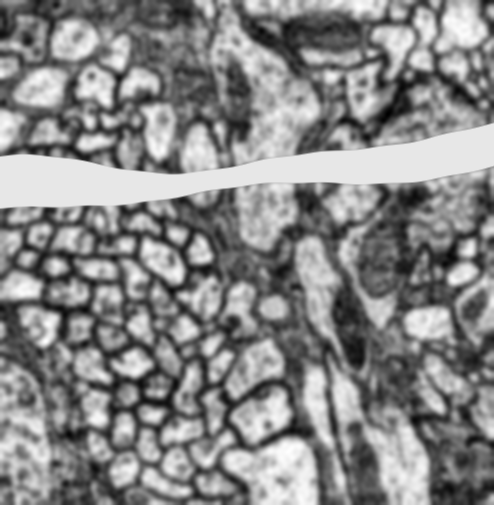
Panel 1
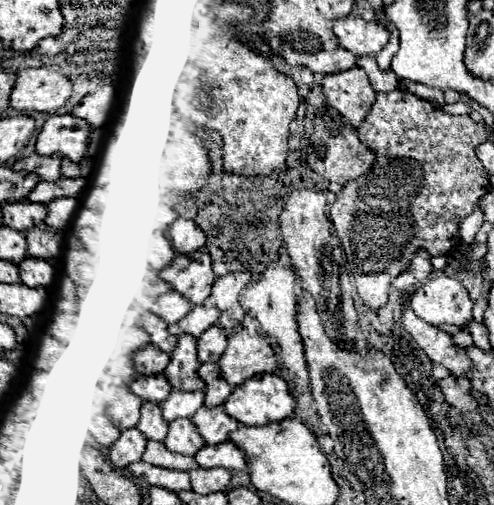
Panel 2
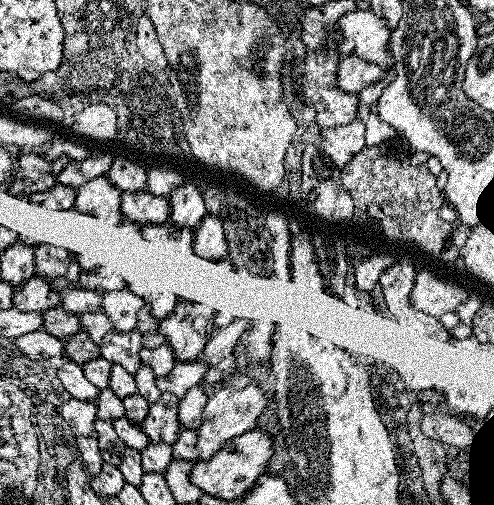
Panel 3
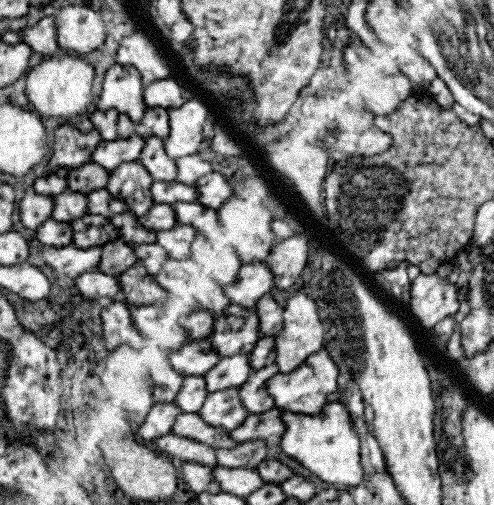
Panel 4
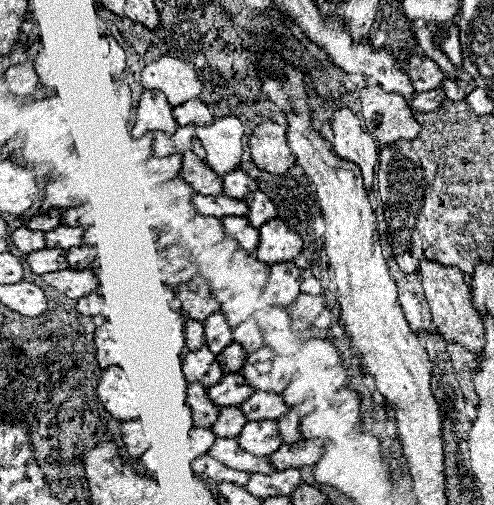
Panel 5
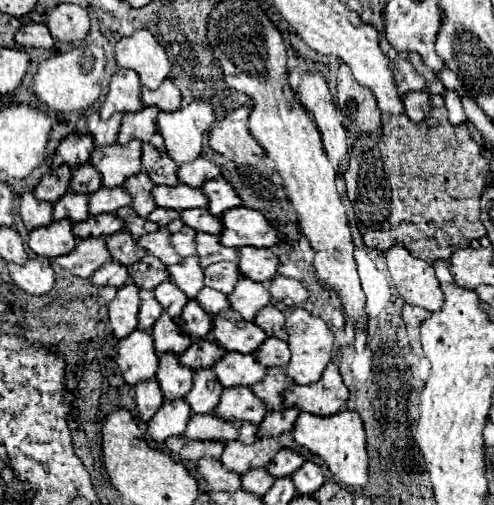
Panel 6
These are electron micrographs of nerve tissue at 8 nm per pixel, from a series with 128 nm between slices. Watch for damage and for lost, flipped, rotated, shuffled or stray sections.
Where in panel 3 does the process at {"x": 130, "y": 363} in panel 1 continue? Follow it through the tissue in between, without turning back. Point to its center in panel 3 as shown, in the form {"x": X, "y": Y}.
{"x": 123, "y": 384}

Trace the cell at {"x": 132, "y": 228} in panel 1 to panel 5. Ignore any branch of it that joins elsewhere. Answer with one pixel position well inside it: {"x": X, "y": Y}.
{"x": 220, "y": 206}

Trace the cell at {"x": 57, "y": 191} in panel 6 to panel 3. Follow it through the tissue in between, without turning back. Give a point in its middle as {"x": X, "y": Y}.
{"x": 0, "y": 238}

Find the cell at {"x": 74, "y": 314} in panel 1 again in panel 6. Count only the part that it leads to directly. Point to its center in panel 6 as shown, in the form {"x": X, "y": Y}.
{"x": 149, "y": 279}

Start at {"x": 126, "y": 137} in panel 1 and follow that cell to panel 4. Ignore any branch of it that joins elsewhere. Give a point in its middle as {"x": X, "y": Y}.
{"x": 154, "y": 158}

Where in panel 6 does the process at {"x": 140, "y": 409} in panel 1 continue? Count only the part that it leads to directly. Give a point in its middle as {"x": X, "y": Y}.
{"x": 202, "y": 352}

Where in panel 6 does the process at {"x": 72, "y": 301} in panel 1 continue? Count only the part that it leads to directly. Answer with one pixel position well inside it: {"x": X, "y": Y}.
{"x": 124, "y": 249}

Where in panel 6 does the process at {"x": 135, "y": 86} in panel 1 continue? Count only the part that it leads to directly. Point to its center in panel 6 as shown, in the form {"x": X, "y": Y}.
{"x": 167, "y": 97}

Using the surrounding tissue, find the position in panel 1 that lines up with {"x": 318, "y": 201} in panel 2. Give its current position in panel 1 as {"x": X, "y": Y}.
{"x": 323, "y": 217}

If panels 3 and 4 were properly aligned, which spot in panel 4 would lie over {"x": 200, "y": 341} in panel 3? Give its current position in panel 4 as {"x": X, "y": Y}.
{"x": 253, "y": 248}

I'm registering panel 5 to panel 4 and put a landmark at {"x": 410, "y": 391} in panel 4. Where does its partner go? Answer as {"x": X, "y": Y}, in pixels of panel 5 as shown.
{"x": 428, "y": 426}

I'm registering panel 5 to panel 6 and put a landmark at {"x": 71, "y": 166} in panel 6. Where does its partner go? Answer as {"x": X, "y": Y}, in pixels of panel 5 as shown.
{"x": 74, "y": 200}

